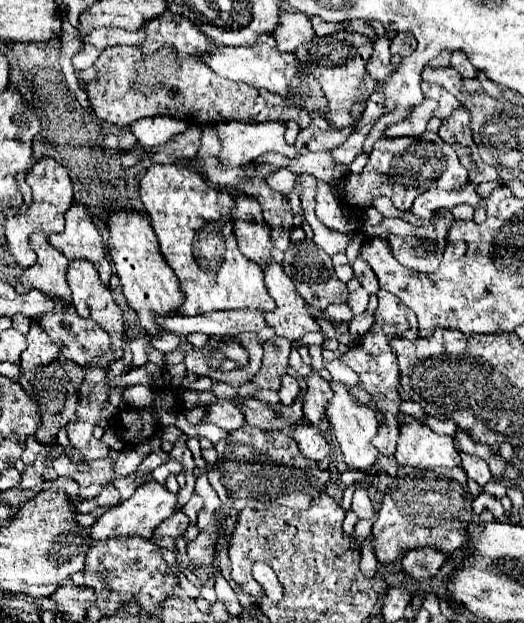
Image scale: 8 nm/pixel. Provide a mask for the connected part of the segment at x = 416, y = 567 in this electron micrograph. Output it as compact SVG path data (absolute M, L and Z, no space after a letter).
M420 547L414 551L408 551L402 557L402 569L410 575L414 575L416 579L424 579L424 577L434 577L438 573L438 567L444 565L446 561L446 553L438 551L434 547Z

